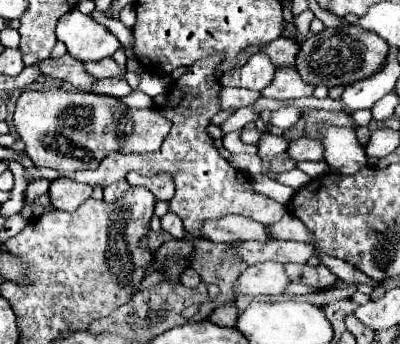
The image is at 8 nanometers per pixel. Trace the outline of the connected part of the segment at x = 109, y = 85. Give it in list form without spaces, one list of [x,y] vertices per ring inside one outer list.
[[[125,75],[117,77],[117,79],[105,79],[105,81],[99,81],[99,85],[95,85],[93,89],[89,89],[93,93],[103,93],[103,95],[111,95],[111,97],[125,97],[131,93],[131,87],[127,85],[125,81]]]

